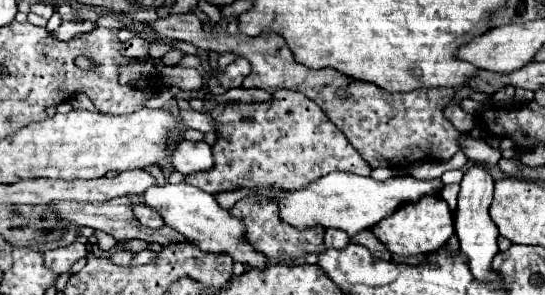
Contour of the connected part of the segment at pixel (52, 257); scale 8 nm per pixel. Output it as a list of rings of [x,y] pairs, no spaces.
[[[73,243],[71,247],[57,247],[53,251],[47,251],[43,255],[45,267],[49,267],[55,275],[61,275],[71,269],[71,265],[87,255],[87,249],[83,243]]]

